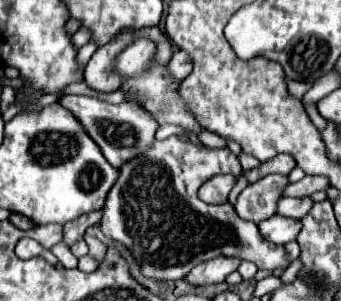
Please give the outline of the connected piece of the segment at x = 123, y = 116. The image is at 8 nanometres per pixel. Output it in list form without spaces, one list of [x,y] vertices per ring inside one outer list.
[[[63,96],[59,102],[75,114],[75,118],[85,126],[87,134],[101,146],[103,156],[115,168],[119,168],[127,160],[137,158],[137,154],[143,154],[153,144],[157,122],[153,122],[153,118],[137,104],[109,104],[89,96]]]

